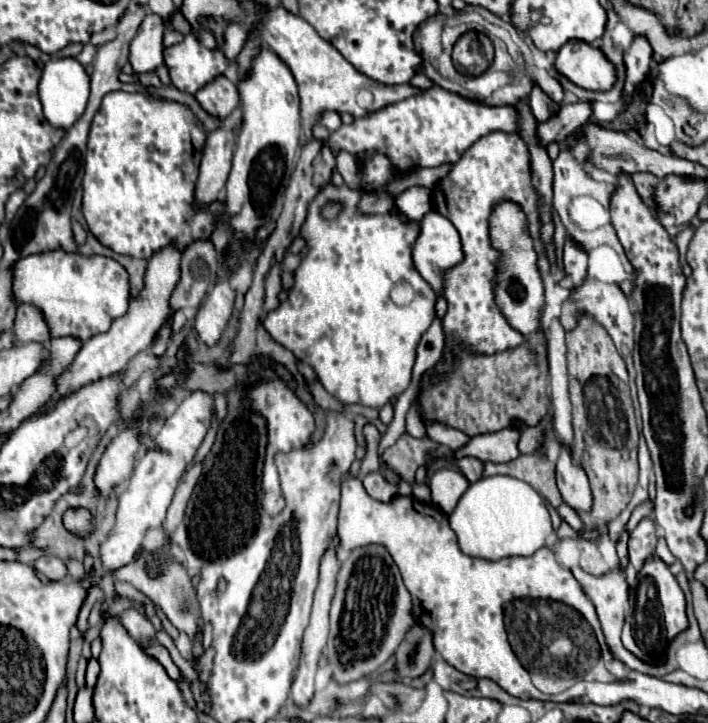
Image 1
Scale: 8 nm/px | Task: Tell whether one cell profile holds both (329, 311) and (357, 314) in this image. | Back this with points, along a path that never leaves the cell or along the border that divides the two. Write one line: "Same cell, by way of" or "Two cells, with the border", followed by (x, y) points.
Same cell, by way of (342, 313)

